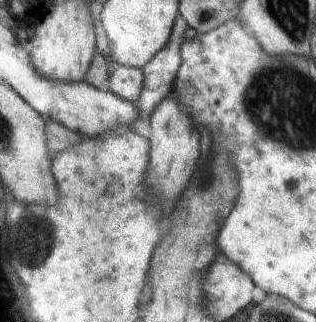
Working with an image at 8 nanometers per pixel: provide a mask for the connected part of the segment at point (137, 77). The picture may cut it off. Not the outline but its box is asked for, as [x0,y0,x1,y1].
[107,65,145,104]

